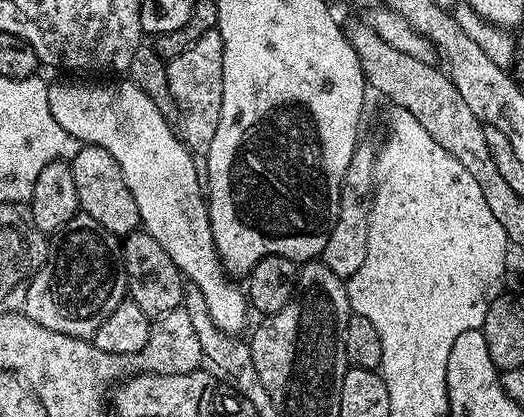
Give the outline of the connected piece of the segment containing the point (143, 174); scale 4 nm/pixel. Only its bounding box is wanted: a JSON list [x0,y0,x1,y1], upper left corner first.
[47,78,247,334]

